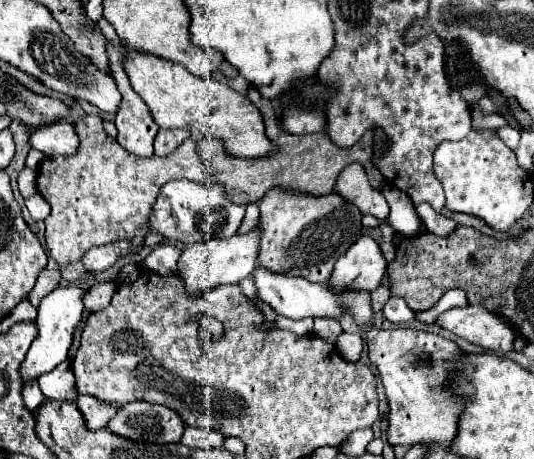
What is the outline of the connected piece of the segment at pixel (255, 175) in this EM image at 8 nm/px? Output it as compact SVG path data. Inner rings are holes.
M308 77L308 79L300 79L300 83L292 85L292 91L284 91L284 95L272 99L272 103L268 99L264 99L260 95L260 91L256 87L248 89L248 99L258 105L264 123L266 123L266 135L272 141L272 145L276 147L274 153L266 155L266 157L258 157L258 159L244 159L244 157L234 157L224 149L224 143L218 139L202 139L200 141L200 157L204 163L210 165L212 173L210 173L210 181L212 183L222 183L228 191L228 199L240 205L248 205L248 203L256 203L258 199L262 199L272 187L280 185L292 191L304 191L310 195L328 195L334 191L336 179L340 175L340 171L358 161L364 165L372 187L376 189L384 189L386 181L382 177L382 173L378 171L378 167L372 163L372 139L374 139L374 129L368 129L362 139L348 147L342 149L336 143L332 143L332 139L328 137L326 131L318 131L312 135L292 135L288 131L282 129L280 125L280 115L286 107L292 105L300 105L300 109L314 109L320 113L326 113L328 109L328 99L332 99L332 95L336 95L336 91L332 91L332 87L328 87L328 83L324 83L320 77Z

